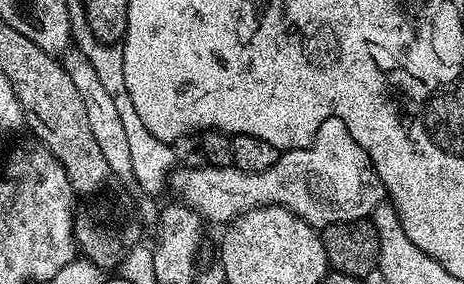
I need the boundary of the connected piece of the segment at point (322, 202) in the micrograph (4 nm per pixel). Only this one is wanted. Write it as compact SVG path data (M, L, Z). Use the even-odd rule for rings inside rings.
M330 118L321 124L315 134L315 141L301 150L284 150L280 153L277 164L265 172L241 172L235 166L187 166L184 170L175 168L169 177L169 190L176 194L176 199L185 200L186 205L199 213L200 218L211 222L230 224L245 212L256 210L262 206L284 206L294 212L310 226L322 228L334 222L357 222L366 219L371 211L384 205L387 190L383 186L381 176L367 159L366 152L353 140L347 131L347 125L340 118Z

